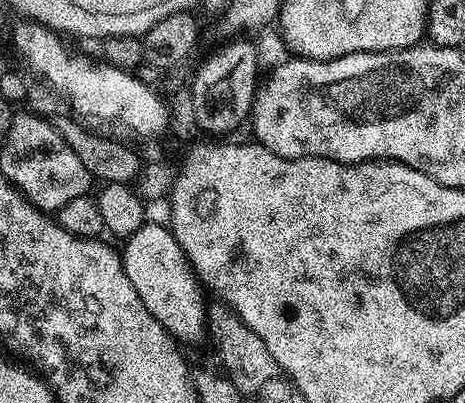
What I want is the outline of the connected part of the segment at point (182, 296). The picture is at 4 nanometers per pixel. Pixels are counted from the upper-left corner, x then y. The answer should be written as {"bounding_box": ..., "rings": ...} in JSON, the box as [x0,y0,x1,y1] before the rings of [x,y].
{"bounding_box":[121,220,209,344],"rings":[[[154,220],[144,222],[133,236],[122,243],[121,253],[125,276],[129,276],[141,304],[149,308],[167,333],[180,344],[199,342],[209,334],[209,306],[203,303],[204,287],[195,274],[191,261],[185,256],[181,244],[166,225],[158,226]]]}

